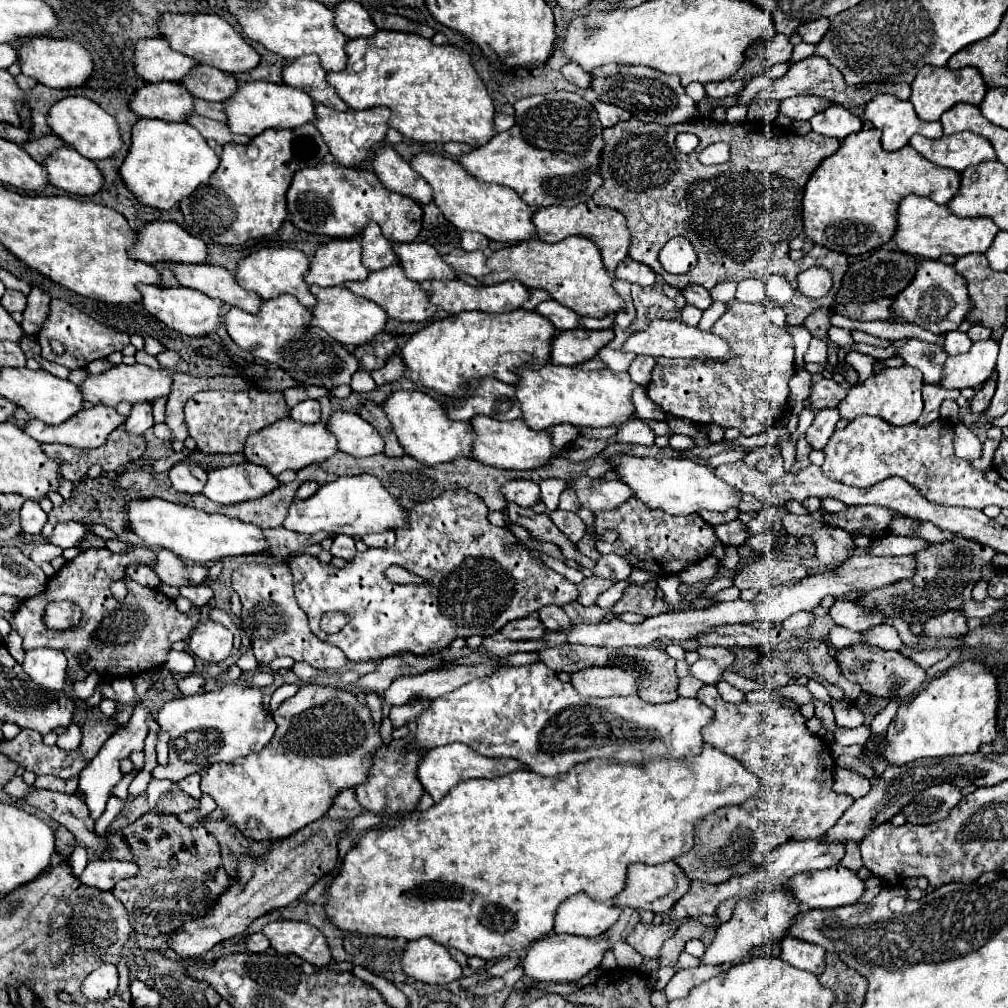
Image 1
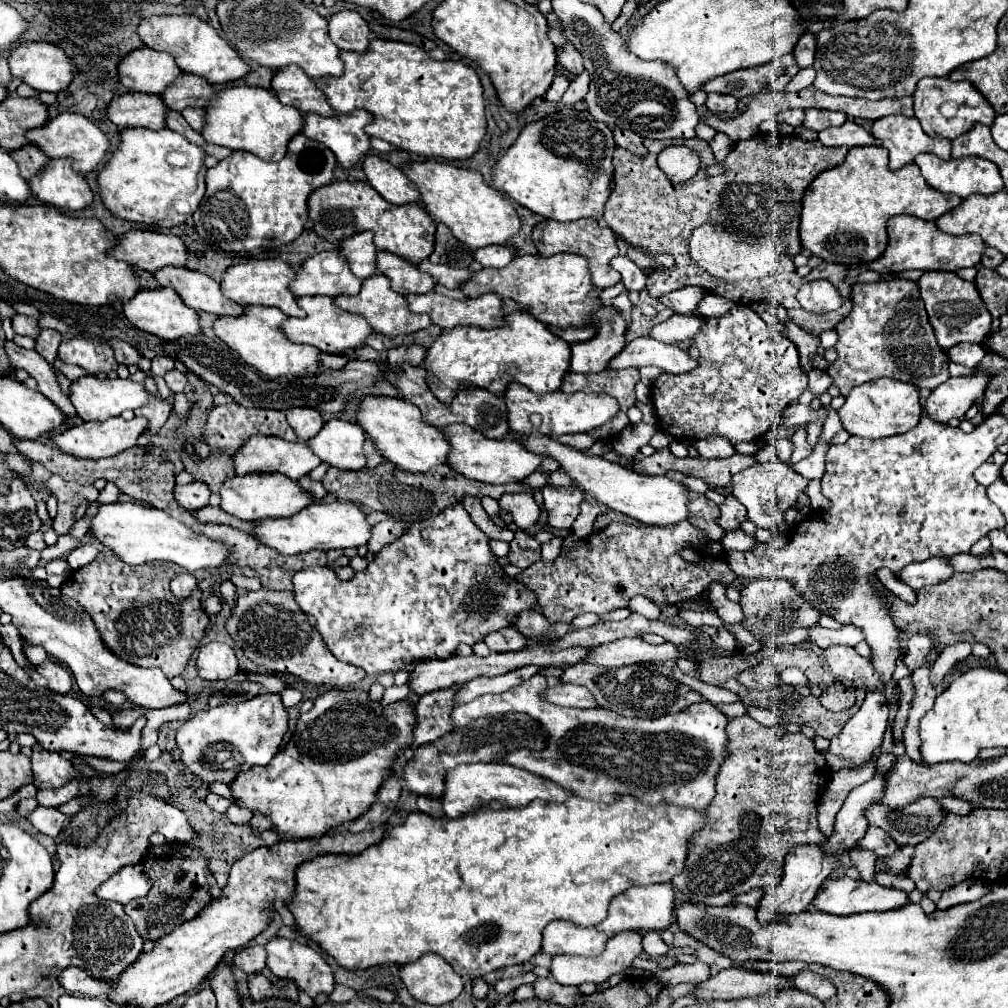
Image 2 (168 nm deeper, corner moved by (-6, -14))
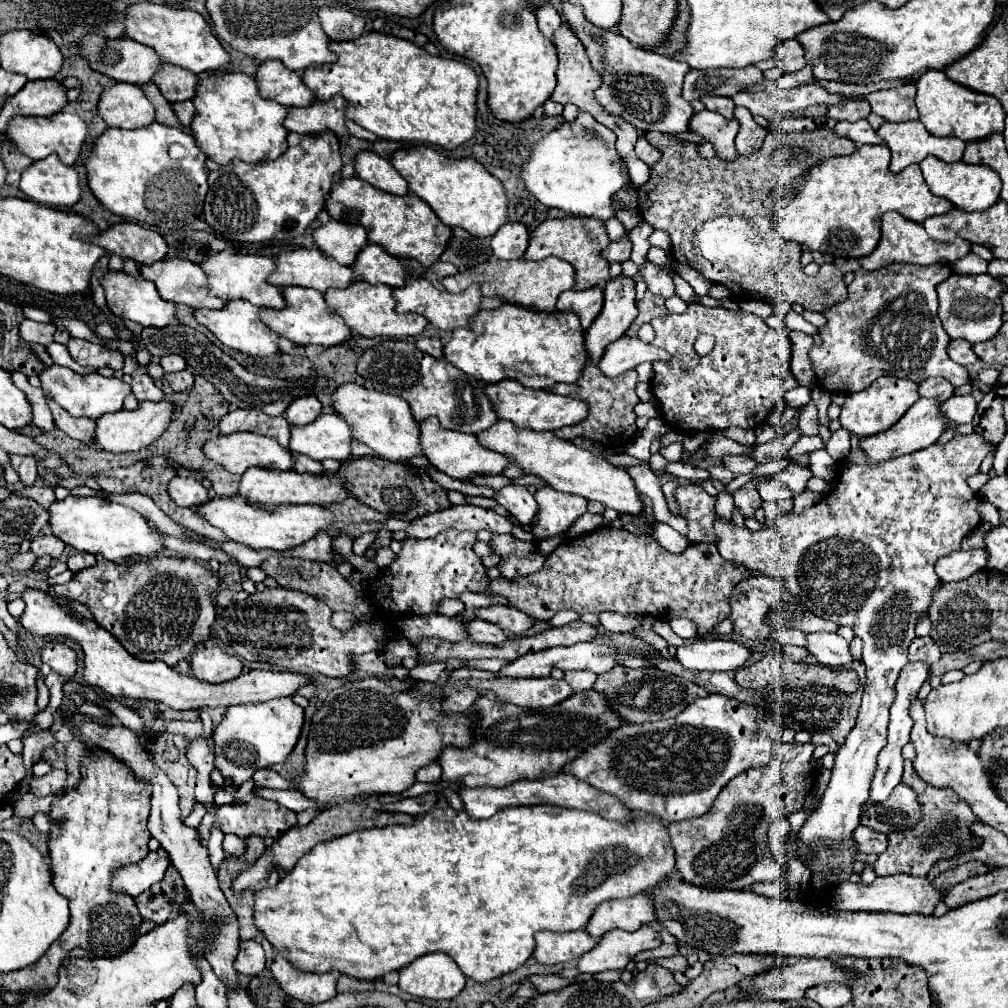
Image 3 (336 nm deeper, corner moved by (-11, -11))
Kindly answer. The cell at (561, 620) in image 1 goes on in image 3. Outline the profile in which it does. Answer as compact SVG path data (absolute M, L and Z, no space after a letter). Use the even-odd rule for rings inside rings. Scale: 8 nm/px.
M502 604L488 606L488 608L478 608L476 616L482 618L482 620L498 624L502 630L512 632L512 634L524 634L536 622L526 612L522 612L522 610L514 608L514 606L502 606Z

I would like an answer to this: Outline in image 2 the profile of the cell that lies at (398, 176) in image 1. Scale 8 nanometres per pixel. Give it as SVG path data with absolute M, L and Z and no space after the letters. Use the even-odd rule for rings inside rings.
M367 155L363 161L363 171L365 171L367 183L389 203L405 205L405 203L419 201L417 187L411 185L411 181L405 179L403 171L393 167L387 159L377 155Z

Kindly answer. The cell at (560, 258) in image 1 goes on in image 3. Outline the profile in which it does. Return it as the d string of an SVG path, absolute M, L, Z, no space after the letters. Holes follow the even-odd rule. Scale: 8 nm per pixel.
M548 256L540 262L532 262L526 258L490 260L486 264L478 264L470 270L466 270L466 272L458 272L454 276L444 278L442 286L450 292L464 292L472 282L478 282L484 296L496 296L496 298L510 302L510 304L518 304L524 308L534 308L538 312L552 314L552 312L556 312L558 292L574 288L574 276L576 276L574 266L562 258L556 258L556 256Z

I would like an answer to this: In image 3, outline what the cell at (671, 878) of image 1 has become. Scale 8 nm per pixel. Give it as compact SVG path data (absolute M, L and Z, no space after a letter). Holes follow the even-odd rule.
M640 892L632 898L608 900L600 904L596 914L592 914L586 930L592 932L592 936L602 938L606 932L614 928L634 932L654 920L656 920L654 898L648 892Z

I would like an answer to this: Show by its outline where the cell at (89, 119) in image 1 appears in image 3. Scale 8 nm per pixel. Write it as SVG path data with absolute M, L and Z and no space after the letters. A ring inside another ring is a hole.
M58 112L58 114L50 116L50 118L16 116L8 124L6 138L12 140L16 144L16 148L20 148L20 152L30 156L32 160L42 160L42 158L46 158L50 154L58 154L64 164L74 166L80 152L82 152L82 144L88 138L88 126L78 114L70 114L70 112Z

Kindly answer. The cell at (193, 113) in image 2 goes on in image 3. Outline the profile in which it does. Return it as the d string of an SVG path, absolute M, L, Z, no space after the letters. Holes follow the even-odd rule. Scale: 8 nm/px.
M180 102L180 104L172 104L174 106L174 112L176 112L176 116L180 118L180 122L184 124L184 126L190 126L192 124L192 120L194 120L194 102Z

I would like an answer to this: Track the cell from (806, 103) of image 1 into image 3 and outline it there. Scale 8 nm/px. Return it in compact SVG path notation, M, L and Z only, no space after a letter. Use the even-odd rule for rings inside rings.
M846 100L840 106L830 106L826 118L834 118L834 120L846 120L846 122L856 122L860 118L866 118L870 114L868 102L854 102L854 100Z

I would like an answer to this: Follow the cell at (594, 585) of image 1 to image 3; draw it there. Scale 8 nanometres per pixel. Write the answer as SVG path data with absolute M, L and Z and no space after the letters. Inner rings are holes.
M598 528L590 534L564 540L548 558L540 572L520 576L516 580L496 578L492 580L492 592L506 596L508 602L536 620L550 620L556 612L572 608L584 612L614 610L620 614L652 614L654 618L686 616L698 624L698 634L710 634L714 626L730 616L730 596L738 582L748 578L750 572L744 566L726 561L720 556L715 544L690 544L684 554L670 554L650 536L636 536L624 528Z

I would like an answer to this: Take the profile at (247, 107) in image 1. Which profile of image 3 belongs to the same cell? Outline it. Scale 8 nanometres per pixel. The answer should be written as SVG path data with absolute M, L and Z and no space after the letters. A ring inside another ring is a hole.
M218 72L200 78L200 88L192 98L196 106L196 116L190 124L196 144L218 164L228 164L238 158L244 162L262 162L276 160L286 152L286 136L284 118L288 116L288 108L282 104L262 98L256 86L256 80L248 74L234 72Z

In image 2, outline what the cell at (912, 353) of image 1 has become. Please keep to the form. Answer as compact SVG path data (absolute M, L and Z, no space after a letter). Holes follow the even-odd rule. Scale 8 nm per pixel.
M887 275L877 283L855 283L851 301L851 313L835 327L839 335L833 345L837 359L825 369L843 397L853 387L879 377L891 377L931 391L951 377L947 353L937 345L915 281Z

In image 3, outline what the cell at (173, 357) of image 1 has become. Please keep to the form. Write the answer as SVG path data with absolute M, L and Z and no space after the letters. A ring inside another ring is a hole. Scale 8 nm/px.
M190 368L182 370L182 372L174 372L174 374L166 374L164 376L168 380L168 384L172 386L174 392L180 392L180 390L190 390L192 384L194 384L194 374Z

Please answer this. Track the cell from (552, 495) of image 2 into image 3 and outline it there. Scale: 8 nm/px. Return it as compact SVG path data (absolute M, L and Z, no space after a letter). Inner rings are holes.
M552 486L538 488L534 498L538 500L538 524L532 532L540 538L564 534L586 512L586 498L556 492Z

